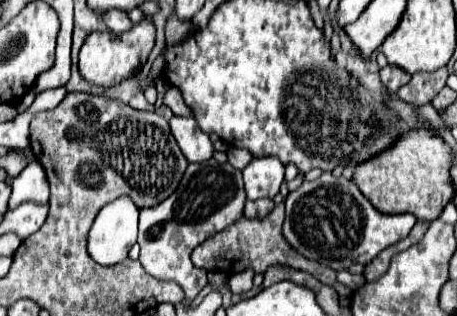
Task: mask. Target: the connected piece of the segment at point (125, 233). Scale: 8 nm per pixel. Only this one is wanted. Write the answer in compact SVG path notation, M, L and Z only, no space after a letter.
M115 198L115 202L109 202L99 210L89 230L89 246L87 246L95 262L103 266L111 266L127 258L131 246L137 242L137 216L139 216L139 208L133 204L131 198Z

